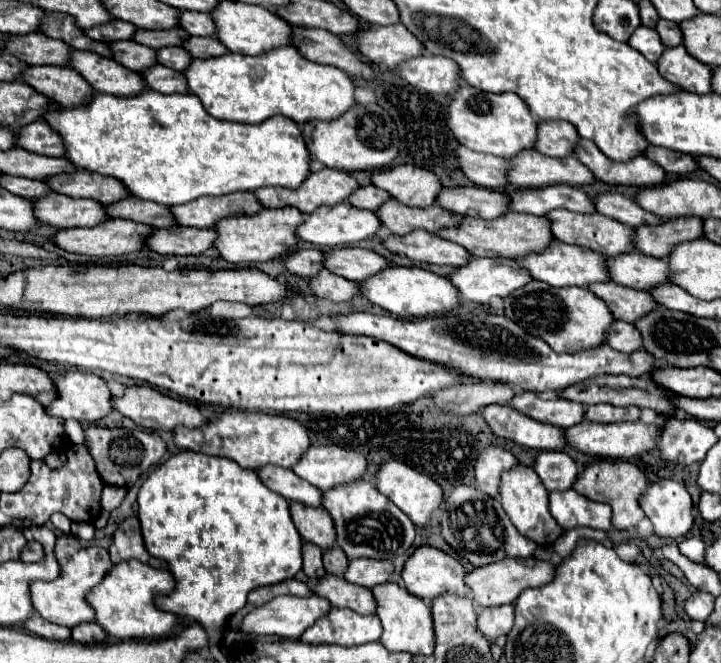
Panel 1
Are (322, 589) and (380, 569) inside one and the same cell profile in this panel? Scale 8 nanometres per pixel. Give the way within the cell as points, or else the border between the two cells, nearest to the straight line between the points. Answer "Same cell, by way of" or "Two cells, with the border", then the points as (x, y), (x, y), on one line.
Two cells, with the border (344, 577), (345, 580), (347, 580), (347, 582), (350, 582), (351, 584), (366, 586), (368, 589), (372, 589)

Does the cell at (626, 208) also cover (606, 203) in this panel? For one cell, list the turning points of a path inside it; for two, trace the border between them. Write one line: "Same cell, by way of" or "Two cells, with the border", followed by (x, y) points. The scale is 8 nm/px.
Same cell, by way of (617, 201)

